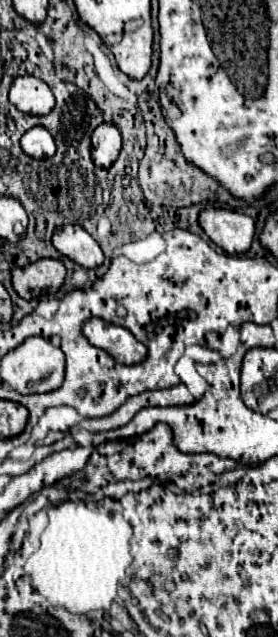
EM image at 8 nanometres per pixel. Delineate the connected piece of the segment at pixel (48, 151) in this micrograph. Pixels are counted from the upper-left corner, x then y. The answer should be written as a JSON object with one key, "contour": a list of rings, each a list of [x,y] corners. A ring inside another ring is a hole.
{"contour":[[[32,127],[30,131],[26,131],[20,139],[20,147],[32,159],[46,159],[52,157],[56,151],[54,139],[44,127]]]}

